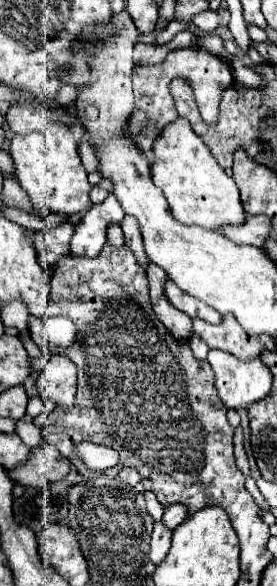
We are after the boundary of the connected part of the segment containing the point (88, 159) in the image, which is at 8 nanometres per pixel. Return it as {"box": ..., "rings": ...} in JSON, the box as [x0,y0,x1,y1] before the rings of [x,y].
{"box":[79,140,95,172],"rings":[[[81,140],[79,142],[79,158],[81,158],[81,164],[83,164],[83,168],[87,170],[87,172],[95,172],[95,156],[93,156],[95,152],[91,150],[91,146],[87,144],[87,140]]]}

